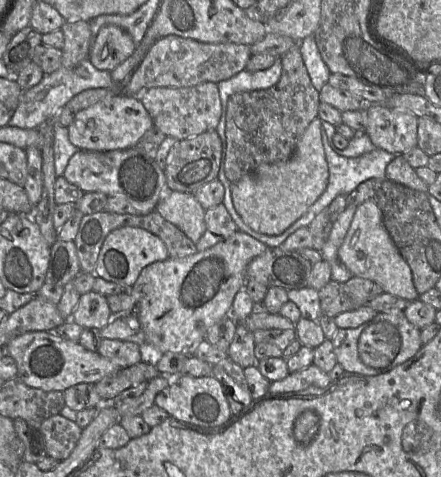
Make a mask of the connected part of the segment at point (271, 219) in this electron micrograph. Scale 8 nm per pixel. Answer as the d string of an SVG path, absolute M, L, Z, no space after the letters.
M317 116L309 124L293 155L285 161L261 164L253 172L231 183L234 208L254 231L274 236L283 233L303 216L328 185L329 169L321 139L321 119Z

